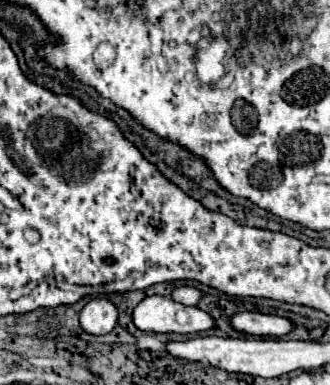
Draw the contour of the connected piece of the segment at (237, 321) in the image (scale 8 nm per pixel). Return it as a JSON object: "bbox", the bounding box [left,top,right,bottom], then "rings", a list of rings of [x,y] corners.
{"bbox":[230,313,294,337],"rings":[[[236,313],[230,317],[230,327],[238,333],[246,333],[252,337],[280,337],[286,335],[294,323],[290,319],[278,315],[264,313]]]}

